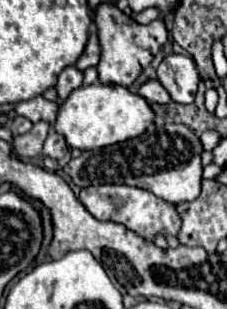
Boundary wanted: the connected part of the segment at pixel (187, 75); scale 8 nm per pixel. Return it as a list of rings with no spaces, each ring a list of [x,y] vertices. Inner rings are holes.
[[[185,54],[165,56],[157,68],[157,80],[169,92],[171,100],[179,104],[193,104],[199,84],[195,60]]]

